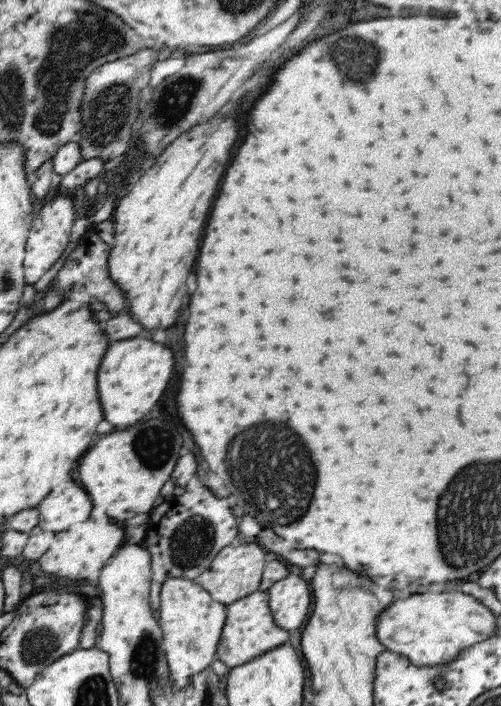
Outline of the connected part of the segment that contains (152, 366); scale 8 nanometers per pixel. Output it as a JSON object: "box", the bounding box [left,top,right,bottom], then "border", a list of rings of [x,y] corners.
{"box":[98,338,174,426],"border":[[[146,338],[114,342],[102,358],[102,368],[98,370],[98,394],[106,420],[114,426],[130,426],[142,420],[168,390],[170,380],[174,376],[174,366],[174,352],[164,344]]]}

